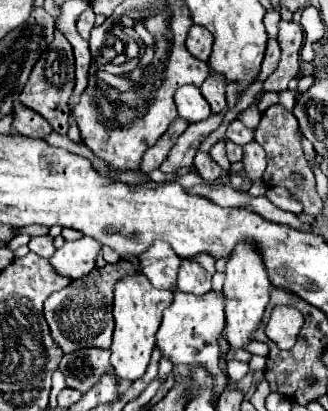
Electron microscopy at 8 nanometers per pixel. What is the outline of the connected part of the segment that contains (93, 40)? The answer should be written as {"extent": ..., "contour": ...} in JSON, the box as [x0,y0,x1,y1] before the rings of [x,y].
{"extent":[90,19,112,57],"contour":[[[108,19],[102,27],[96,27],[92,31],[92,37],[90,37],[90,51],[92,51],[92,57],[100,57],[100,51],[104,49],[104,39],[108,37],[108,31],[112,29],[112,19]]]}

